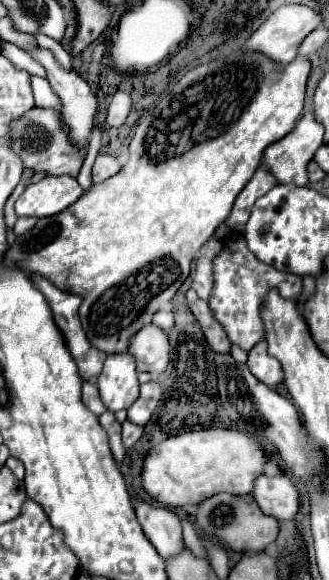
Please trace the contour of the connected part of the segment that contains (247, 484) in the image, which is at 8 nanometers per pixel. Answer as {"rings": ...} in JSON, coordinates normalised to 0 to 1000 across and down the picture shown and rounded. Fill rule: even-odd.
{"rings":[[[623,738],[538,748],[459,772],[435,803],[435,841],[508,876],[599,872],[666,848],[763,852],[775,824],[799,817],[812,783],[739,741]]]}

